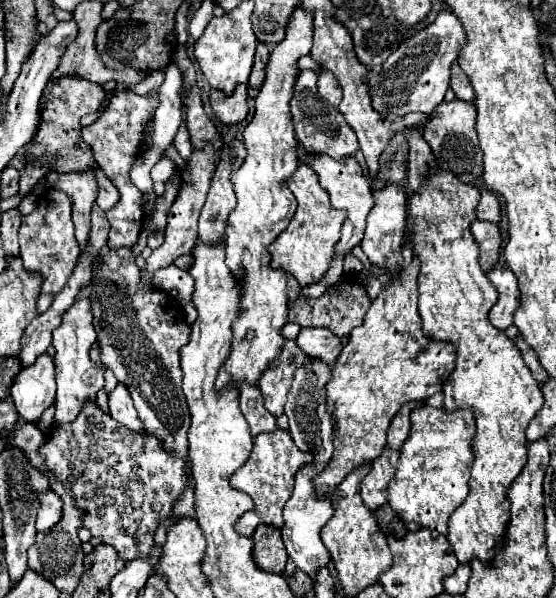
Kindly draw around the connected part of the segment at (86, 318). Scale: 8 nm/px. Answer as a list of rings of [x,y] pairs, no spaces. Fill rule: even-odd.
[[[86,286],[78,298],[72,310],[64,314],[64,322],[60,328],[54,330],[54,340],[52,346],[56,348],[54,354],[54,366],[56,366],[56,384],[58,384],[58,394],[56,394],[56,414],[54,414],[54,426],[74,422],[80,410],[84,408],[86,402],[96,402],[98,390],[104,388],[104,368],[98,364],[92,364],[88,352],[90,346],[96,342],[96,332],[92,326],[92,310],[90,310],[90,286]]]

